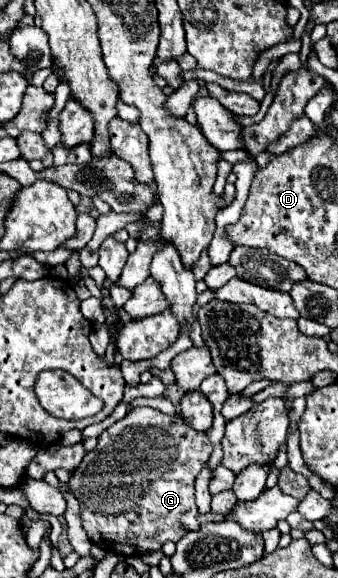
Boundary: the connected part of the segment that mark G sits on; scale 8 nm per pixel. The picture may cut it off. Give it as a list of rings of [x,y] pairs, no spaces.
[[[138,407],[116,421],[98,437],[98,447],[86,453],[80,467],[72,473],[70,487],[80,501],[82,525],[94,545],[116,555],[146,555],[160,551],[166,541],[178,543],[188,531],[198,531],[198,509],[194,503],[194,481],[212,455],[206,433],[196,431],[180,415],[164,415],[150,407]]]

